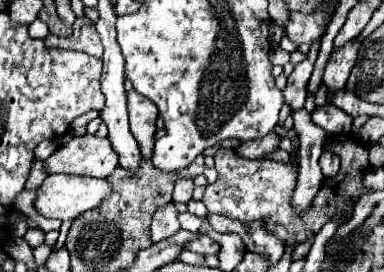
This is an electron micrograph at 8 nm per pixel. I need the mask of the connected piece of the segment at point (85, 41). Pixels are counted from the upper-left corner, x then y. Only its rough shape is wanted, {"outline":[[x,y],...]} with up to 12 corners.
{"outline":[[75,19],[71,37],[47,35],[47,49],[73,49],[103,57],[101,39],[89,19]]}

